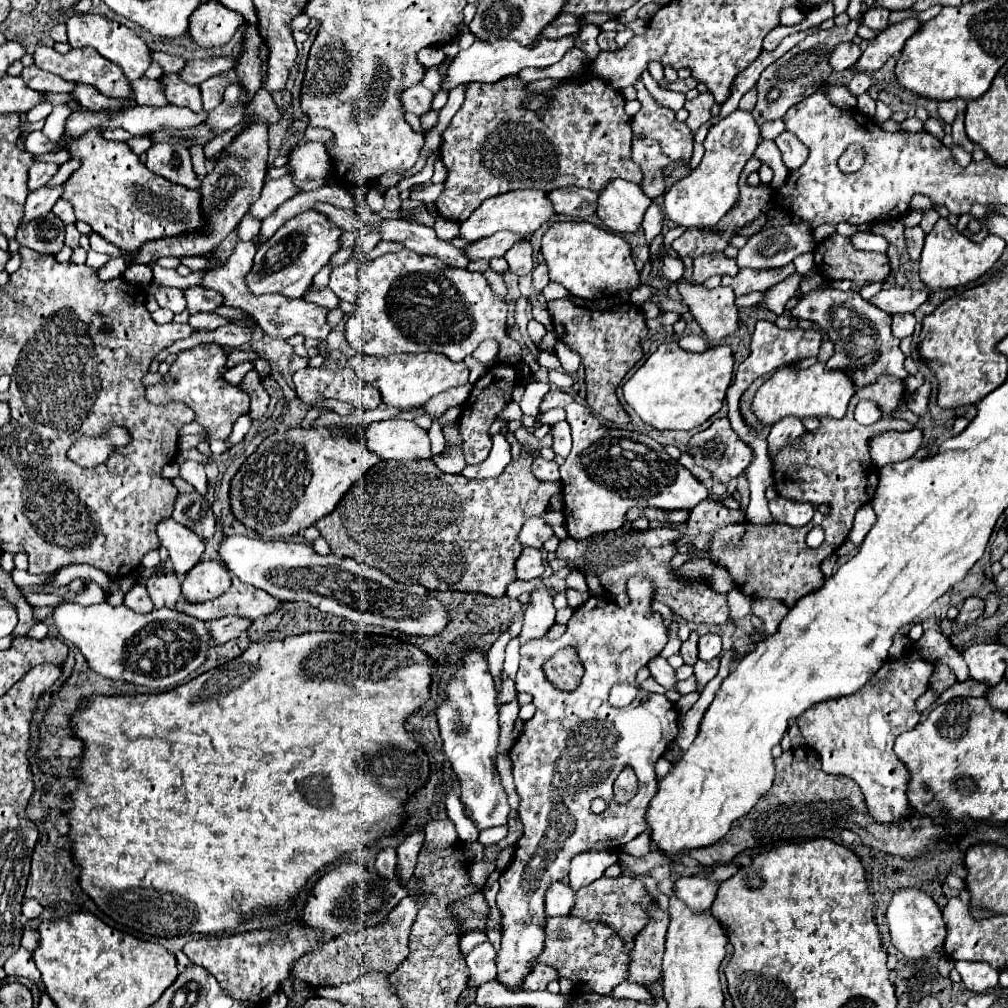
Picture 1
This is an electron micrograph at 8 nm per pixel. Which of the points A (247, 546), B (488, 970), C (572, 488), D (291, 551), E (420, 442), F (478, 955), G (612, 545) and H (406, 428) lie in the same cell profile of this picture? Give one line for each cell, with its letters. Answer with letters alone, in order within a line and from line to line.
A D
B F
C
E H
G

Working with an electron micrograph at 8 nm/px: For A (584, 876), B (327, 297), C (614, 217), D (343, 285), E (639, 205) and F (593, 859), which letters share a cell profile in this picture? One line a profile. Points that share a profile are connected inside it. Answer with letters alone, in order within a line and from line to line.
A F
B
C E
D

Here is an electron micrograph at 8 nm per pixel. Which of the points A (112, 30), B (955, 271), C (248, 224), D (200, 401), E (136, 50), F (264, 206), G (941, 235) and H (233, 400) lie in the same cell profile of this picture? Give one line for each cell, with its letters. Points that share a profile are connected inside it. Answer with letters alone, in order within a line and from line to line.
A E
B G
C
D H
F

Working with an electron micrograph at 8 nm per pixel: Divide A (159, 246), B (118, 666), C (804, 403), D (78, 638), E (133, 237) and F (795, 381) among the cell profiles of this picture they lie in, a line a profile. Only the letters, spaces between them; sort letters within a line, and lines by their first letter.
A
B D
C F
E

